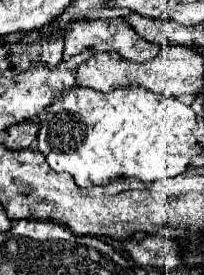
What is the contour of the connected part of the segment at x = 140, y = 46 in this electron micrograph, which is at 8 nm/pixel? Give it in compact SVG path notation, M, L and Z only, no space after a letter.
M109 18L109 20L73 20L69 22L69 30L65 34L65 52L63 58L69 60L71 56L79 54L83 48L93 48L95 52L119 52L123 58L133 62L145 62L161 52L161 46L149 44L143 40L123 18Z

